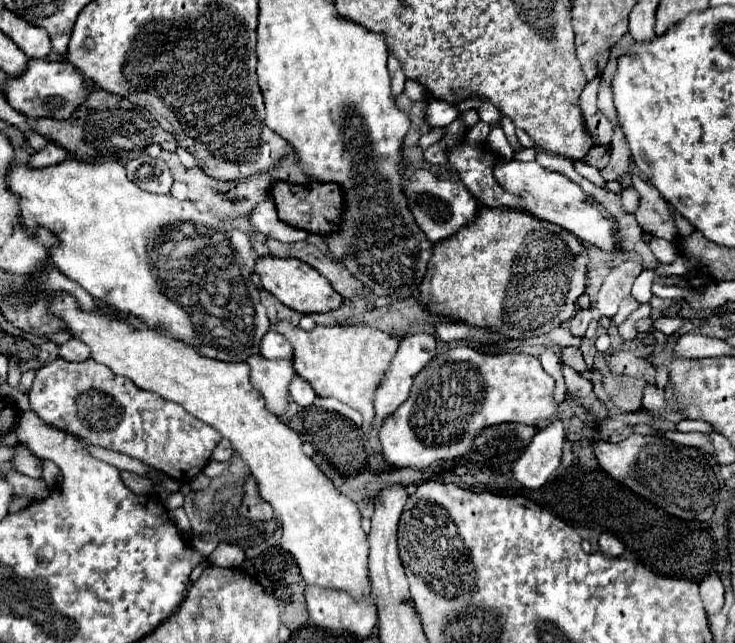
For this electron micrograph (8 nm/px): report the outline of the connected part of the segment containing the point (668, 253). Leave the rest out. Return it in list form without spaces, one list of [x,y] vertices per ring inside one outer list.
[[[654,238],[650,242],[650,250],[652,250],[652,254],[656,256],[656,260],[660,264],[672,264],[678,258],[678,248],[672,242],[668,242],[668,240]]]

